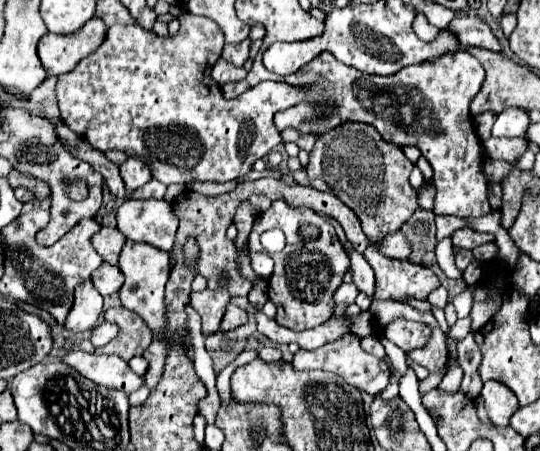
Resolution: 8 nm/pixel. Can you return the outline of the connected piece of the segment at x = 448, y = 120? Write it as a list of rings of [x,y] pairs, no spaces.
[[[459,50],[457,54],[439,58],[437,62],[423,62],[419,66],[405,66],[399,72],[391,74],[391,76],[371,76],[371,74],[361,74],[359,70],[345,66],[341,62],[337,62],[337,58],[333,58],[333,54],[325,52],[319,54],[317,58],[313,58],[313,62],[305,64],[297,74],[291,76],[277,76],[269,70],[265,70],[263,62],[263,52],[257,54],[255,64],[251,68],[251,72],[245,76],[245,80],[241,82],[231,82],[221,86],[223,96],[225,98],[233,98],[243,94],[245,90],[249,90],[253,84],[259,84],[261,80],[275,80],[275,82],[287,82],[291,86],[297,88],[305,88],[311,90],[317,82],[325,80],[329,82],[329,90],[315,96],[309,102],[299,102],[287,110],[281,110],[275,114],[275,126],[279,132],[293,128],[299,134],[327,134],[329,130],[333,130],[335,126],[343,124],[343,122],[365,122],[369,126],[373,126],[385,140],[395,142],[399,146],[417,146],[423,156],[427,158],[427,162],[433,168],[433,182],[437,186],[437,194],[433,200],[433,212],[435,214],[443,214],[443,216],[459,216],[459,218],[477,218],[477,216],[485,216],[489,214],[491,206],[487,200],[487,178],[481,172],[481,148],[479,148],[479,140],[477,134],[473,134],[473,122],[471,122],[471,114],[469,114],[469,102],[473,100],[473,96],[477,94],[477,90],[481,88],[483,82],[483,70],[481,64],[465,50]]]

